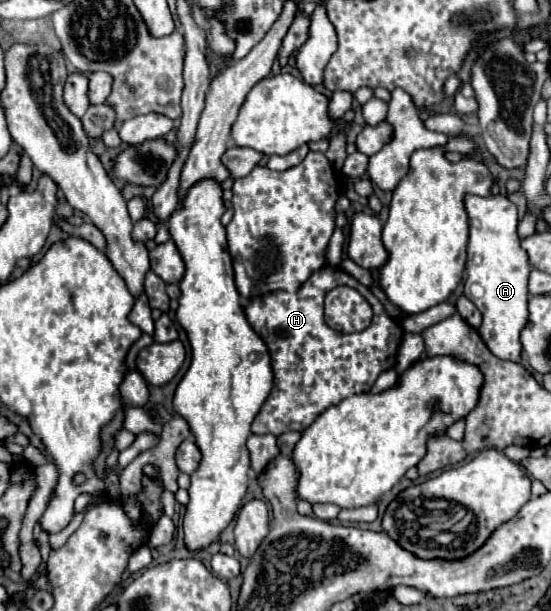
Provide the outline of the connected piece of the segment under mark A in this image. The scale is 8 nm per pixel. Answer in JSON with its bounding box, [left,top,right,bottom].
[465,195,531,363]

